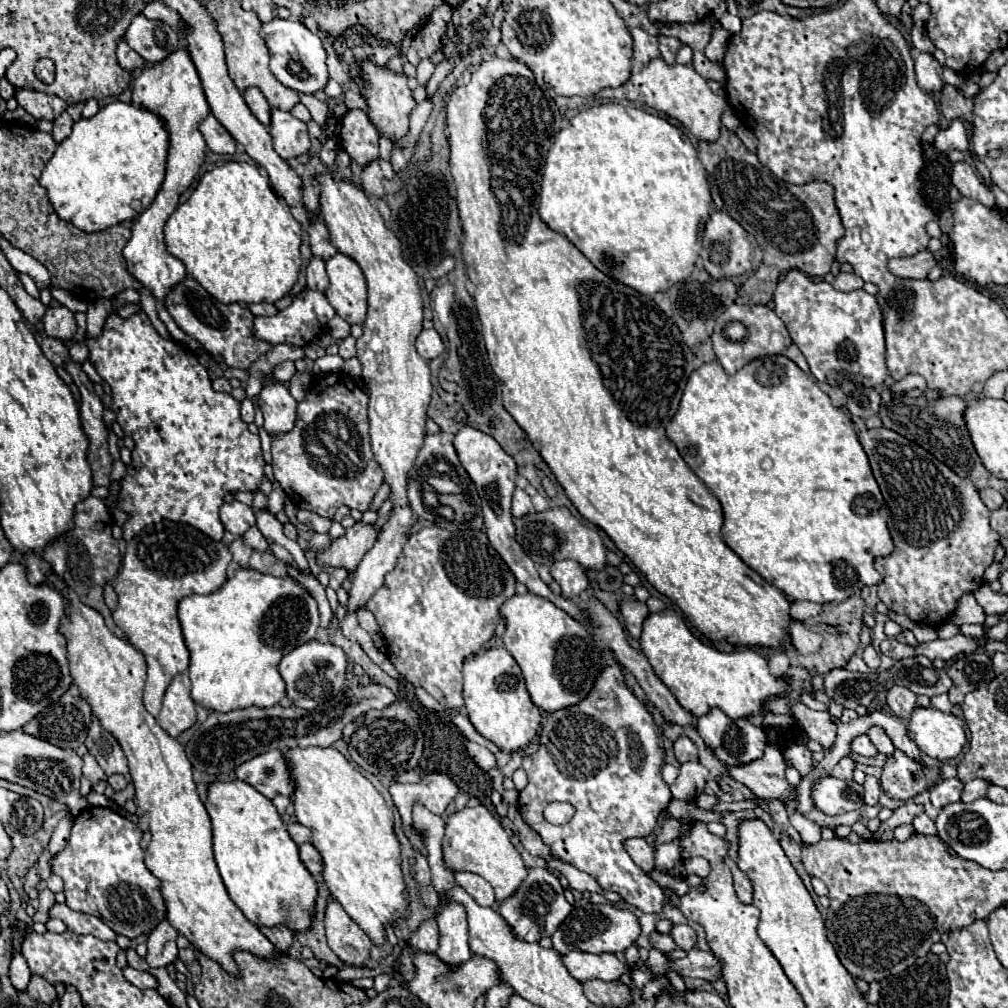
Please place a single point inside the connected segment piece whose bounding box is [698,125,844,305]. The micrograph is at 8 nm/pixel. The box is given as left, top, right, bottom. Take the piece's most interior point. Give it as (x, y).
(797, 225)

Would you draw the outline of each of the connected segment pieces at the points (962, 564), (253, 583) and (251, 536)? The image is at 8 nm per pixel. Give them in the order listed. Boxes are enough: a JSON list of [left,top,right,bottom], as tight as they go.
[[858,427,1000,629],[178,569,320,711],[242,527,268,553]]

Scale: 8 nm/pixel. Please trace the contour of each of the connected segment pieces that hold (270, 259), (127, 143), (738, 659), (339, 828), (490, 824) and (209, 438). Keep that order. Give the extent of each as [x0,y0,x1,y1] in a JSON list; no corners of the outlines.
[[164,161,302,303],[40,103,168,233],[640,609,786,719],[282,747,408,945],[442,805,526,901],[86,311,264,541]]

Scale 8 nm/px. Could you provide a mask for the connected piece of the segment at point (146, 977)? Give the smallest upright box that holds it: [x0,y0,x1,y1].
[124,967,158,989]

